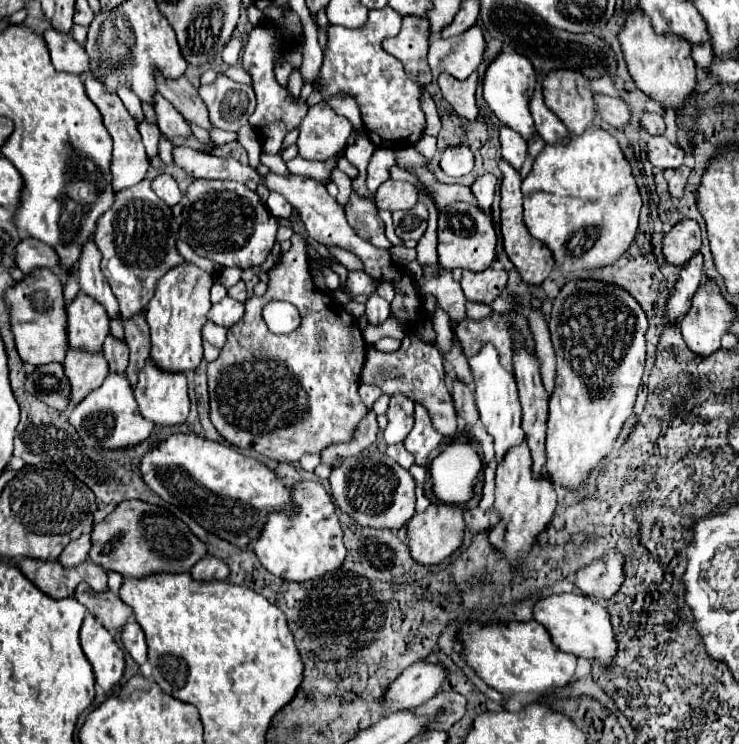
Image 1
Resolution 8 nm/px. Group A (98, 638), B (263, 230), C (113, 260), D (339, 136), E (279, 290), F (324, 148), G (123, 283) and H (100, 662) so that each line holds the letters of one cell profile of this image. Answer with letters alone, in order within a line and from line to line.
A H
B
C G
D F
E

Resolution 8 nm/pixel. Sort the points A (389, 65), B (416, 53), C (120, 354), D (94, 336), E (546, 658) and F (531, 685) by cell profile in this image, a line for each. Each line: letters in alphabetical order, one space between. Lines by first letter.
A
B
C
D
E F

